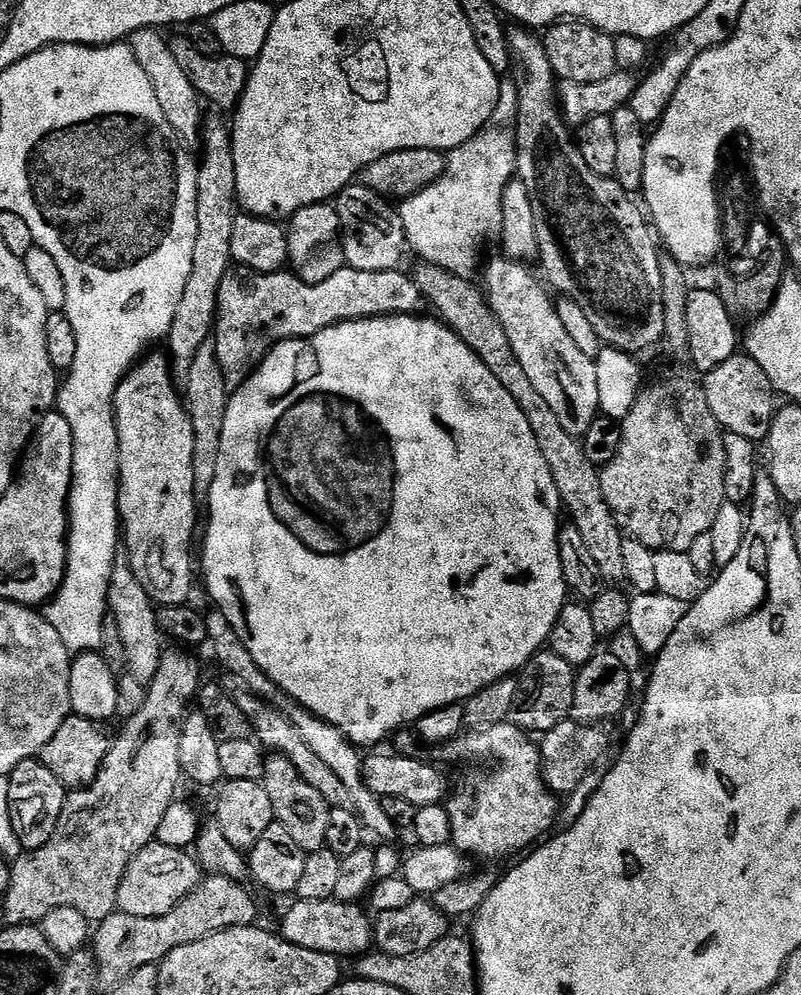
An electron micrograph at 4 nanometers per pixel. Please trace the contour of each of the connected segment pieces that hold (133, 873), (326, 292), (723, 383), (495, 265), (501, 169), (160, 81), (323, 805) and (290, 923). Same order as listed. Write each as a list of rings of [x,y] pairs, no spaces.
[[[153,842],[130,862],[122,878],[122,886],[118,886],[116,907],[138,918],[158,918],[162,914],[170,914],[178,902],[186,899],[200,885],[201,879],[202,869],[191,851]]]
[[[239,266],[229,267],[226,278],[218,290],[214,343],[218,362],[222,366],[222,378],[230,390],[241,388],[256,370],[256,365],[268,355],[270,349],[281,340],[294,340],[298,336],[313,336],[318,330],[326,330],[332,324],[347,320],[365,320],[368,316],[415,316],[426,308],[424,296],[419,292],[413,277],[404,270],[374,270],[359,272],[347,266],[339,268],[326,282],[307,284],[288,270],[274,273],[258,273]]]
[[[737,354],[726,358],[726,362],[722,362],[722,366],[710,370],[703,377],[702,383],[706,402],[710,402],[710,410],[714,410],[714,418],[724,432],[742,434],[742,438],[750,438],[754,442],[767,441],[770,426],[774,423],[778,411],[777,397],[774,395],[770,378],[766,378],[766,370],[762,370],[762,366],[758,366],[758,362],[754,362],[752,356]]]
[[[499,259],[490,261],[484,272],[482,288],[488,304],[505,328],[514,354],[526,370],[531,385],[554,410],[563,429],[574,437],[582,438],[600,412],[595,359],[582,354],[573,340],[564,335],[562,322],[558,322],[556,317],[555,303],[544,297],[541,281],[532,277],[528,269],[531,267],[515,260]]]
[[[501,79],[491,123],[461,148],[452,149],[444,173],[433,184],[399,205],[407,247],[413,248],[421,261],[456,275],[473,275],[484,240],[493,239],[502,226],[502,190],[516,176],[516,134],[509,126],[515,125],[517,114],[515,82]]]
[[[142,28],[130,37],[130,47],[134,58],[138,58],[138,66],[142,66],[146,78],[150,78],[150,86],[154,90],[154,95],[158,97],[158,106],[162,106],[162,114],[166,114],[166,122],[170,122],[180,143],[192,150],[200,142],[201,101],[194,90],[194,82],[190,82],[186,70],[182,70],[182,65],[175,60],[172,45],[166,36],[164,40],[164,34],[163,31],[154,28]]]
[[[269,755],[262,783],[266,794],[270,794],[278,823],[290,830],[294,842],[298,842],[303,852],[307,854],[325,847],[333,805],[328,804],[326,798],[322,798],[322,794],[318,794],[318,790],[306,782],[306,778],[302,778],[298,766],[294,766],[294,762],[285,756]]]
[[[299,898],[293,899],[293,904],[284,912],[280,920],[279,935],[283,936],[286,942],[294,946],[302,946],[306,950],[314,950],[322,954],[330,954],[341,958],[355,958],[364,955],[374,944],[374,920],[367,911],[360,909],[359,903],[347,904],[338,899],[323,900],[322,902],[310,902]]]

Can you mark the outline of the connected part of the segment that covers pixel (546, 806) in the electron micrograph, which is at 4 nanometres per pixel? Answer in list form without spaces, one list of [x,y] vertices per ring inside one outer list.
[[[511,722],[487,724],[484,728],[465,730],[443,745],[442,752],[452,764],[488,764],[477,772],[466,773],[464,781],[457,788],[455,785],[451,789],[446,800],[450,814],[452,844],[466,857],[481,856],[484,860],[500,860],[503,856],[512,856],[519,848],[529,849],[541,839],[540,835],[551,828],[556,816],[558,820],[562,804],[557,793],[544,784],[539,743],[517,724]]]

